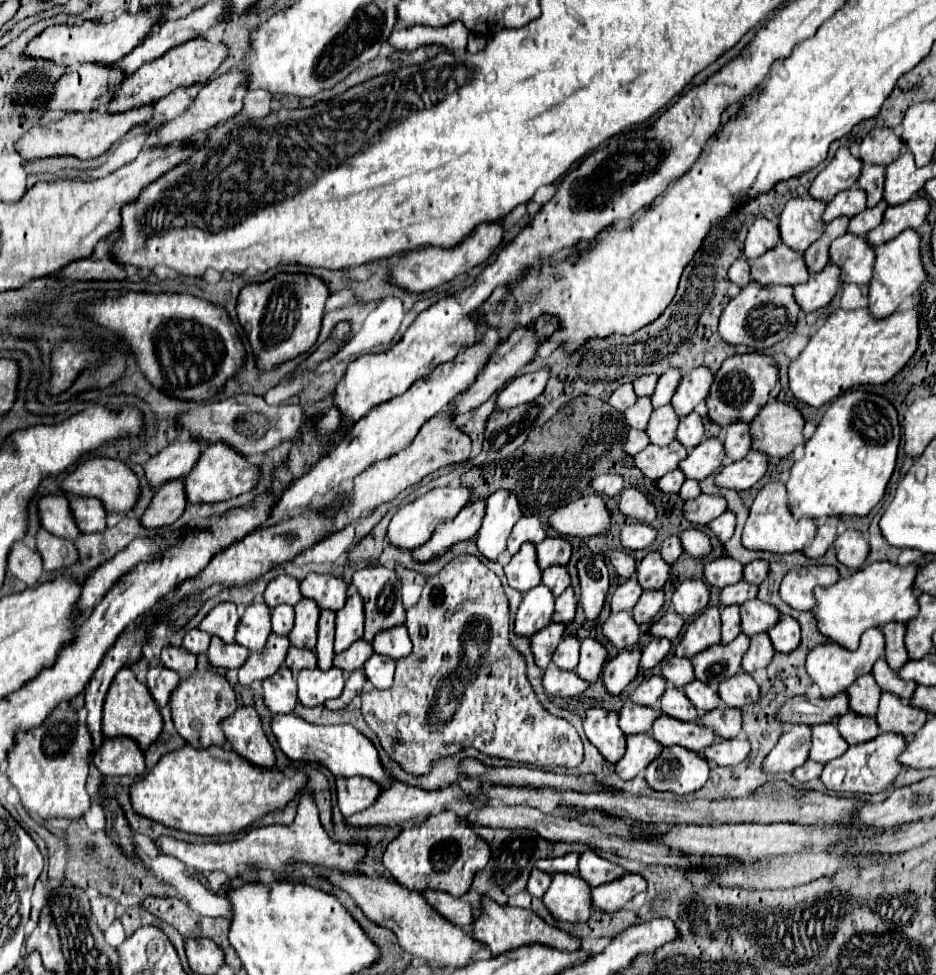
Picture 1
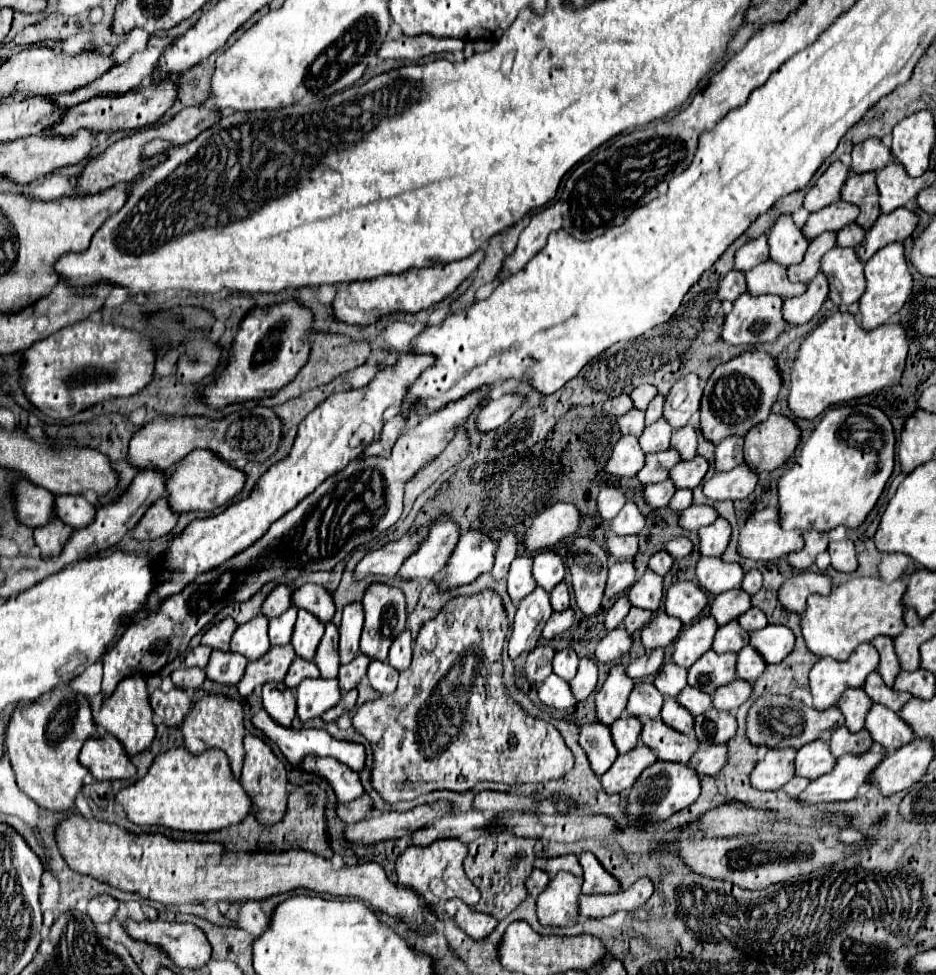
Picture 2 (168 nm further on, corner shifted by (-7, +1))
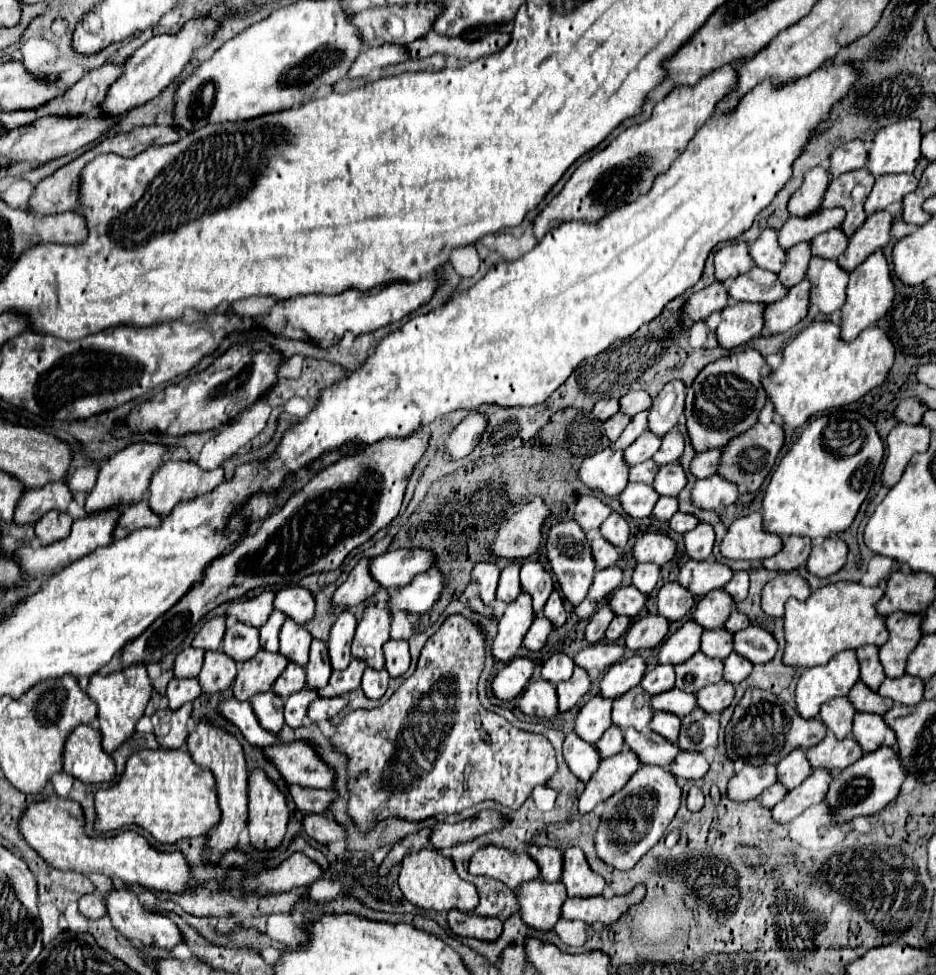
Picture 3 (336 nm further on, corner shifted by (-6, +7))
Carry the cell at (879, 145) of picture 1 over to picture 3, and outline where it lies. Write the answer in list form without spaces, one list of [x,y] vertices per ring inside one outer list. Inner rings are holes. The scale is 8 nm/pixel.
[[[853,139],[833,151],[831,163],[829,163],[829,173],[837,177],[847,171],[861,169],[865,165],[867,165],[867,147],[861,139]]]

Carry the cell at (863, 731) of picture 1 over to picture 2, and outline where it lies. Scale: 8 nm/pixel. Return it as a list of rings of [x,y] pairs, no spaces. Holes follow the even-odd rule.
[[[840,727],[836,729],[836,733],[832,733],[830,737],[830,753],[838,759],[846,753],[852,755],[862,755],[870,749],[872,745],[872,737],[868,737],[868,733],[860,731],[860,733],[848,733],[848,729]]]

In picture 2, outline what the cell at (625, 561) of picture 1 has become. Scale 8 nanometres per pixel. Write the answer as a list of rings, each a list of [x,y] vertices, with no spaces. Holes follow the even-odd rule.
[[[616,561],[610,565],[608,571],[608,579],[606,579],[606,589],[604,589],[604,597],[610,599],[612,595],[620,595],[626,593],[632,583],[634,583],[634,565],[630,561]]]

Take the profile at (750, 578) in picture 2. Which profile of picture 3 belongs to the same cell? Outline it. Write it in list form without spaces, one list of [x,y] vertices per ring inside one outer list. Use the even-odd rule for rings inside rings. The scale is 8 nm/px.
[[[737,571],[733,575],[733,579],[725,585],[727,593],[735,599],[735,601],[743,601],[747,599],[747,591],[749,591],[749,573],[747,571]]]

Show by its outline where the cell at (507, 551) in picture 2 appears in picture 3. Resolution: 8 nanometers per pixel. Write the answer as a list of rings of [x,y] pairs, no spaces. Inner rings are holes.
[[[479,561],[473,569],[473,577],[481,585],[481,599],[485,603],[491,603],[495,599],[497,591],[497,581],[499,581],[499,567],[495,561]]]

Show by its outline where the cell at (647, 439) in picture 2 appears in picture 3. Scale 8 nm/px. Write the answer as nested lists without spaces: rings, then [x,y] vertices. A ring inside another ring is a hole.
[[[645,431],[639,439],[635,439],[635,443],[631,443],[625,449],[625,461],[631,467],[637,465],[637,463],[643,463],[643,461],[651,459],[659,447],[661,447],[661,437],[651,435],[651,431]]]

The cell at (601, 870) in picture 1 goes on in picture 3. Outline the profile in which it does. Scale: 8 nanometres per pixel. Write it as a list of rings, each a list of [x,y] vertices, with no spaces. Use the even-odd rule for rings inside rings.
[[[569,847],[563,853],[563,877],[561,883],[567,887],[569,897],[591,897],[601,895],[605,879],[591,871],[583,851],[579,847]]]

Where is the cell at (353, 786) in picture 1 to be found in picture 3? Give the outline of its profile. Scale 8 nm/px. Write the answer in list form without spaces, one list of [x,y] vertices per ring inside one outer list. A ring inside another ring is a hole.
[[[279,743],[265,749],[265,755],[277,765],[289,785],[333,789],[335,771],[319,757],[309,743]]]

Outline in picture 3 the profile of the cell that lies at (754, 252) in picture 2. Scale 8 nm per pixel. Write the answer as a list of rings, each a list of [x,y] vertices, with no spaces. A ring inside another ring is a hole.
[[[739,241],[739,243],[725,245],[723,249],[719,249],[715,253],[715,275],[719,281],[735,279],[737,275],[747,273],[753,267],[747,247],[749,247],[749,243]]]

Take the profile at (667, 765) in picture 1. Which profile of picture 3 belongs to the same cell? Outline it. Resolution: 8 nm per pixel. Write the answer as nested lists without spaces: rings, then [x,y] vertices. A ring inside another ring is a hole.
[[[641,765],[627,785],[605,801],[601,823],[595,835],[597,855],[615,869],[631,869],[665,835],[681,805],[681,787],[671,771],[657,765]]]

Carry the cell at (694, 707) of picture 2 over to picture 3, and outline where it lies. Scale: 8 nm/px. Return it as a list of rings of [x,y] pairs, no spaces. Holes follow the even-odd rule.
[[[675,687],[673,691],[665,691],[665,693],[651,697],[651,707],[683,717],[691,713],[697,707],[697,703],[695,703],[695,695],[687,695]]]

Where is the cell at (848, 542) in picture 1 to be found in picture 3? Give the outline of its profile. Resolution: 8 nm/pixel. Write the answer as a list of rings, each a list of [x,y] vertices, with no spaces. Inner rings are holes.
[[[827,537],[813,545],[807,569],[819,577],[829,577],[837,573],[847,561],[847,545],[839,537]]]

